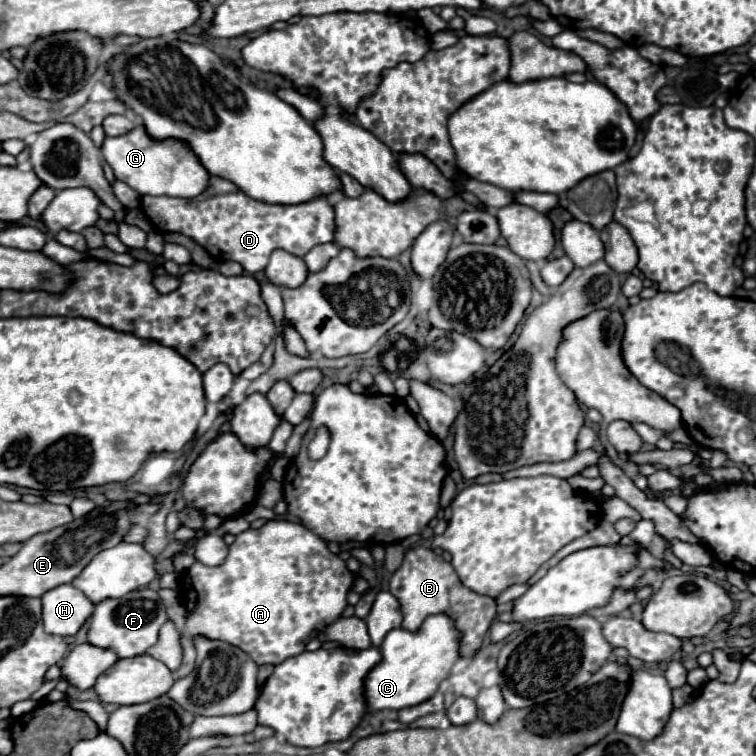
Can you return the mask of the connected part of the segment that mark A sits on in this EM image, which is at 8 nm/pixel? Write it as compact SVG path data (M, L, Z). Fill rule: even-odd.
M273 519L273 521L267 521L261 529L247 529L247 531L243 531L243 533L239 533L239 535L235 537L235 541L229 545L229 555L227 555L225 563L221 563L221 565L217 565L217 567L207 567L207 565L195 561L195 563L187 569L187 573L185 573L183 579L181 579L181 587L179 587L179 597L181 597L181 601L185 603L185 609L187 609L187 623L185 623L185 629L187 629L187 633L193 635L193 637L201 635L201 637L211 639L211 641L217 641L217 639L219 639L219 641L225 641L225 643L229 643L229 645L239 647L239 649L245 651L257 665L265 665L265 663L269 663L269 665L281 665L285 659L301 655L301 653L305 651L305 645L307 645L307 641L309 641L311 637L317 637L321 631L325 631L325 627L329 627L331 623L335 623L335 621L341 617L341 613L343 613L345 607L347 607L347 595L349 595L349 591L353 589L353 583L355 583L357 577L359 577L359 573L351 573L351 571L347 569L345 561L339 559L335 553L331 553L331 551L327 549L325 539L321 539L319 535L315 535L313 531L309 531L305 525L301 525L299 521L291 521L291 519Z

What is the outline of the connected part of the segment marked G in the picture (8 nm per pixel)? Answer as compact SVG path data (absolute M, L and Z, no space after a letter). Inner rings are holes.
M137 125L127 135L105 137L101 153L115 171L115 177L141 195L169 195L191 199L205 191L205 183L209 179L209 173L205 171L205 167L201 167L199 159L185 147L185 143L177 143L175 139L157 143L149 139L141 125Z

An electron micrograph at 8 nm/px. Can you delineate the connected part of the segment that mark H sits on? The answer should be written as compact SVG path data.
M61 585L43 597L43 625L53 635L75 635L93 613L93 603L73 585Z

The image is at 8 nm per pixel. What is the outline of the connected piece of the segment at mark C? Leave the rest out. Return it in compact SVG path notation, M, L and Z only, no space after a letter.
M447 613L429 615L417 631L407 631L403 627L389 631L383 639L383 647L381 647L383 659L381 659L381 663L375 665L373 671L369 671L369 675L365 677L365 695L367 695L369 707L371 709L397 709L399 711L403 707L419 705L419 703L431 699L435 695L439 683L449 677L451 667L461 657L461 653L459 653L461 639L463 639L463 633L455 627L455 621Z

